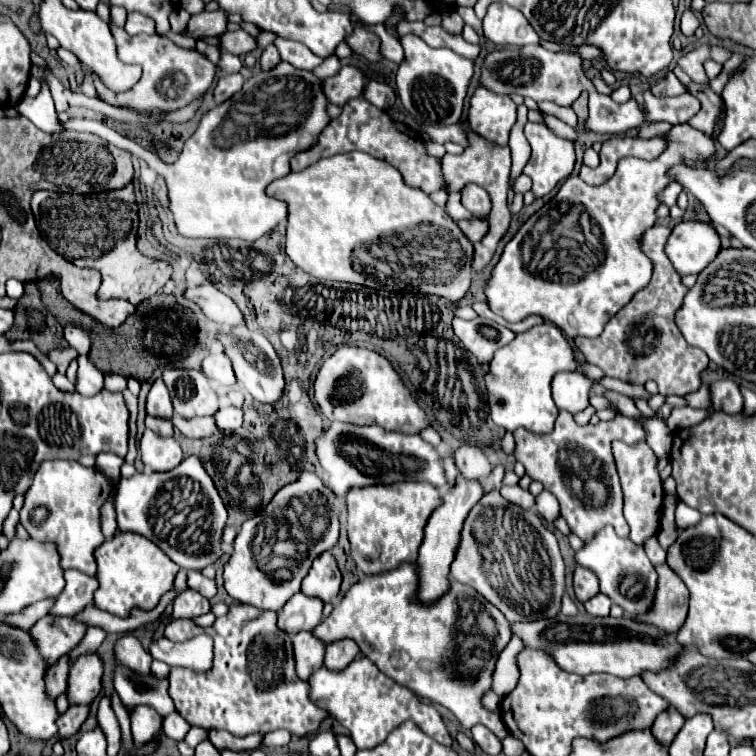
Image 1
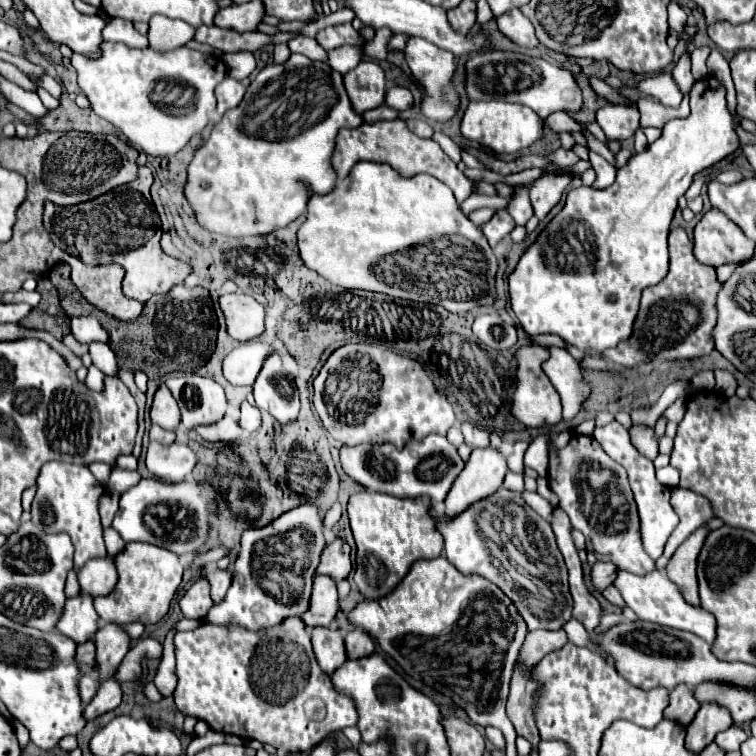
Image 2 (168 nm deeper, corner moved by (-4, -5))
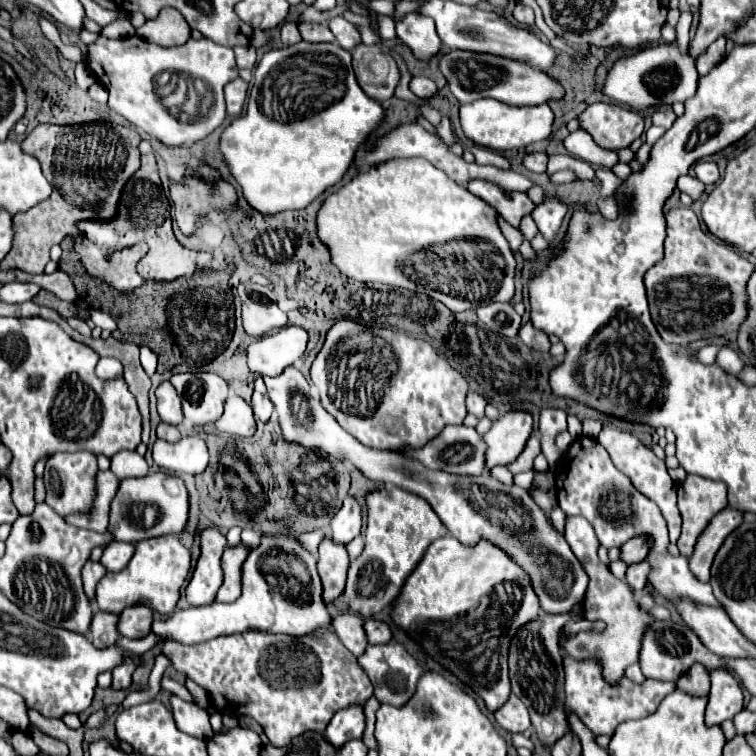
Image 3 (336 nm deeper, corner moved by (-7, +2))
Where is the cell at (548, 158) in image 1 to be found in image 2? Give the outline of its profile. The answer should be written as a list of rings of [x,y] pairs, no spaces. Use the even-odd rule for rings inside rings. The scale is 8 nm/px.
[[[548,167],[548,173],[536,179],[534,187],[530,189],[530,203],[534,209],[534,215],[542,221],[560,201],[562,193],[570,185],[570,175],[560,175],[558,167]]]

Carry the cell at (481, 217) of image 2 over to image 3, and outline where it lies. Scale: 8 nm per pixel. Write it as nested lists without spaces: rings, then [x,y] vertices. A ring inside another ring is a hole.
[[[497,218],[497,224],[499,224],[499,228],[501,228],[503,236],[507,238],[507,242],[509,242],[511,250],[515,252],[515,250],[519,248],[519,244],[521,244],[521,240],[517,240],[517,230],[515,230],[513,226],[509,226],[509,224],[507,224],[503,218]]]

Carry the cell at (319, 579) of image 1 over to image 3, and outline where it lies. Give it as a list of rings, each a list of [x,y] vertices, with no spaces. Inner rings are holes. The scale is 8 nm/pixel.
[[[347,496],[341,510],[331,520],[331,540],[335,544],[349,544],[361,530],[361,506],[353,496]]]

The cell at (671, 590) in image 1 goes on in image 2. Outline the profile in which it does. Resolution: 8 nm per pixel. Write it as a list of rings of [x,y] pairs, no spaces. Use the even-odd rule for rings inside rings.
[[[710,527],[696,529],[674,553],[666,567],[666,575],[674,581],[684,595],[684,599],[692,605],[698,605],[698,577],[696,577],[696,559],[700,555],[700,547],[704,547],[704,539],[708,537]]]

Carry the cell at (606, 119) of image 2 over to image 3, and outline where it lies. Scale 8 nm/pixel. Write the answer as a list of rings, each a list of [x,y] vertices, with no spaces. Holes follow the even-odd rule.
[[[595,102],[587,106],[579,120],[581,128],[587,130],[593,140],[607,150],[627,148],[643,132],[641,114],[619,104]]]

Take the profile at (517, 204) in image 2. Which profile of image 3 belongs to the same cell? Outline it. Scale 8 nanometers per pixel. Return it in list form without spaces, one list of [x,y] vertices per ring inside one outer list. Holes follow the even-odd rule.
[[[527,214],[527,216],[523,216],[523,220],[521,220],[521,226],[519,226],[519,230],[525,234],[525,238],[527,240],[531,240],[533,236],[535,236],[535,232],[537,232],[537,224],[535,224],[535,220],[531,218],[531,214]]]

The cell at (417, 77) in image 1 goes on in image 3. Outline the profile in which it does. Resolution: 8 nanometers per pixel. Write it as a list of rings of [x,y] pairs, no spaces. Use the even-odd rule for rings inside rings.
[[[407,14],[401,22],[397,22],[397,38],[401,38],[403,44],[411,48],[413,56],[425,64],[437,58],[443,50],[443,42],[435,32],[435,24],[427,16]]]

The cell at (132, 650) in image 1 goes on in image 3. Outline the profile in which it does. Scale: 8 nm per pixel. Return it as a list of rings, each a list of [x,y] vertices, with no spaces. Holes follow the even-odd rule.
[[[171,696],[169,706],[173,710],[175,724],[181,732],[185,732],[189,736],[195,736],[195,738],[201,738],[201,740],[209,740],[213,736],[207,710],[199,708],[193,702],[185,702],[179,696]]]

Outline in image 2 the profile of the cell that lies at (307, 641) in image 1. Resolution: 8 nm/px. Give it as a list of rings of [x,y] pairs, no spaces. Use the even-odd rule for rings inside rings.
[[[314,627],[312,629],[312,645],[314,645],[314,653],[316,653],[318,663],[326,673],[336,671],[348,659],[344,655],[344,637],[336,629]]]

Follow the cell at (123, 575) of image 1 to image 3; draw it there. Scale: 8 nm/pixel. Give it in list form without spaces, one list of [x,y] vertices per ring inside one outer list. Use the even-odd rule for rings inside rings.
[[[159,536],[147,538],[137,542],[135,556],[127,564],[125,570],[115,574],[105,574],[103,580],[96,586],[95,604],[103,612],[119,614],[123,608],[129,606],[147,606],[155,614],[171,614],[177,600],[181,586],[189,572],[189,550],[179,542],[177,536]]]

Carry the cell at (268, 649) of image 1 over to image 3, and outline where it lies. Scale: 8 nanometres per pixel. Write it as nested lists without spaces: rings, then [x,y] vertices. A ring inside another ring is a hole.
[[[319,628],[305,636],[287,634],[267,634],[267,632],[239,632],[231,636],[219,636],[201,644],[179,644],[177,640],[167,640],[163,644],[163,654],[171,660],[171,666],[185,674],[185,678],[199,684],[215,704],[215,710],[229,716],[251,716],[255,718],[273,746],[287,746],[293,738],[305,732],[323,732],[335,712],[349,708],[353,704],[365,706],[373,696],[371,682],[367,674],[359,668],[357,658],[343,648],[335,632]]]

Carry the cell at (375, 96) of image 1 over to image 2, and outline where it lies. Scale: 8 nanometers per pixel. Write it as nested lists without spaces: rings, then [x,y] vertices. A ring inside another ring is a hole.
[[[390,87],[386,93],[386,105],[390,105],[396,111],[410,109],[412,103],[414,103],[414,97],[412,97],[410,89],[406,89],[406,87]]]

